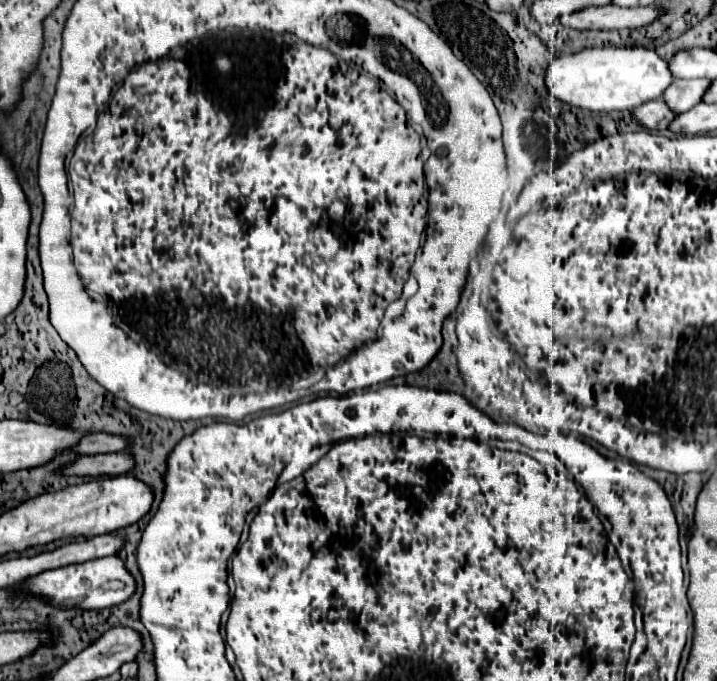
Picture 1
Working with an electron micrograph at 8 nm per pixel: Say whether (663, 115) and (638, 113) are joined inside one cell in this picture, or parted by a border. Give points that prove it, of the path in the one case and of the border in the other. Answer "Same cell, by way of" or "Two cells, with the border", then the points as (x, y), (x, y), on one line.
Same cell, by way of (650, 117)

